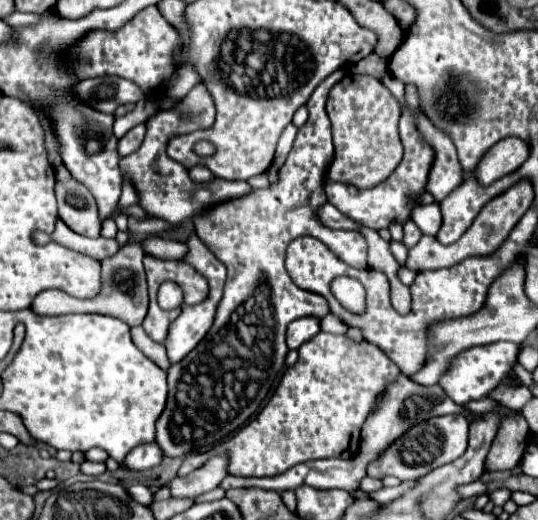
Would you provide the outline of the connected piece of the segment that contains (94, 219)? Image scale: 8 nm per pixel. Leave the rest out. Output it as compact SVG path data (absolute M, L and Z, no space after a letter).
M63 165L55 167L55 197L59 217L71 231L85 237L99 237L101 221L95 199L91 197L89 189L75 181Z

